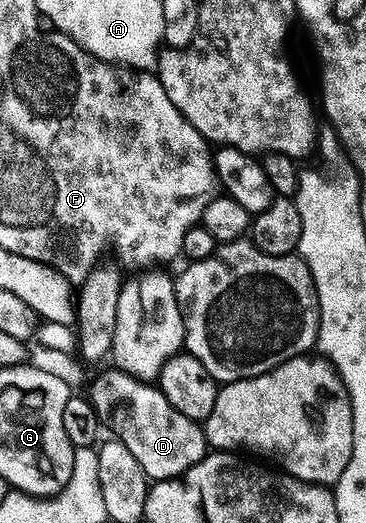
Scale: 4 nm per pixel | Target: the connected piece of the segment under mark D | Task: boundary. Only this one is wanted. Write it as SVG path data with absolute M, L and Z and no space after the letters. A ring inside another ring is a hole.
M113 366L107 368L107 372L100 373L90 384L90 405L99 414L105 413L105 408L110 408L113 435L136 458L147 478L154 482L173 480L188 473L196 462L206 457L206 433L199 421L180 414L180 410L176 410L172 402L164 398L161 388L153 383L137 380Z

